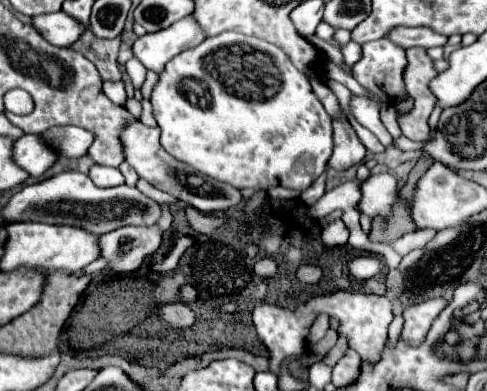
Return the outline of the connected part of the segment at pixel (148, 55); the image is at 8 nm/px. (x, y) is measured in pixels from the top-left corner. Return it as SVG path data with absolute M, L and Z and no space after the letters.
M186 17L182 21L176 21L168 29L146 33L136 39L134 43L134 55L144 63L146 69L162 71L164 65L176 55L182 53L206 39L206 33L198 25L194 17Z

